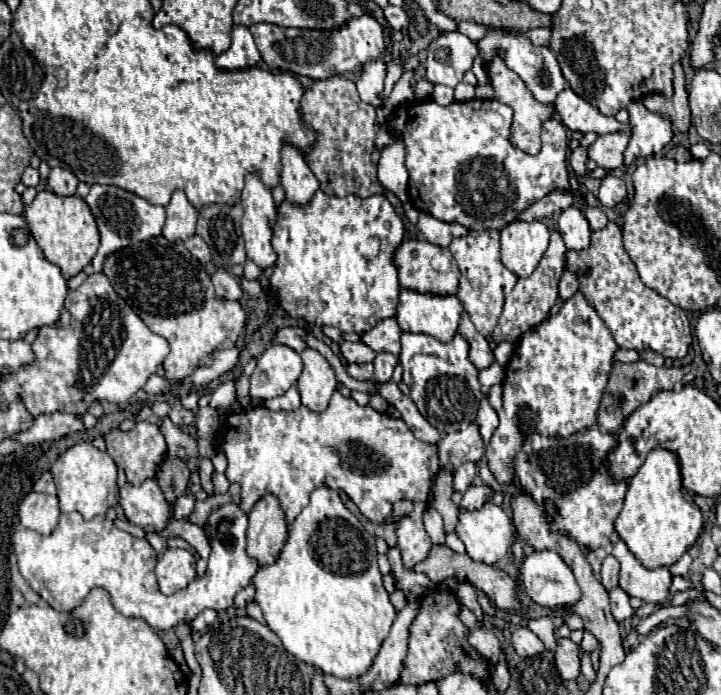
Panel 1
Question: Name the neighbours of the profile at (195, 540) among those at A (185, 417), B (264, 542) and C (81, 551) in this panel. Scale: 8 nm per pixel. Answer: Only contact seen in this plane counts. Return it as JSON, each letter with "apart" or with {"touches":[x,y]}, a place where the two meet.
{"A":"apart","B":"apart","C":{"touches":[208,541]}}

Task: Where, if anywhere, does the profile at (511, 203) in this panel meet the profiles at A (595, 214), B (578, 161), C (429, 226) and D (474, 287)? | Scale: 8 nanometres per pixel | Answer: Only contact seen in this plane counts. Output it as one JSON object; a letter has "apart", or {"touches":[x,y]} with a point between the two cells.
{"A":"apart","B":{"touches":[567,160]},"C":{"touches":[445,221]},"D":{"touches":[484,229]}}

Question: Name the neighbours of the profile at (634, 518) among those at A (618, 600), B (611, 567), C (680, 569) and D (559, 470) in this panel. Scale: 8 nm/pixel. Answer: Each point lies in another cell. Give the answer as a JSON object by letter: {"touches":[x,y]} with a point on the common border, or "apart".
{"A":"apart","B":"apart","C":{"touches":[680,558]},"D":{"touches":[622,506]}}

